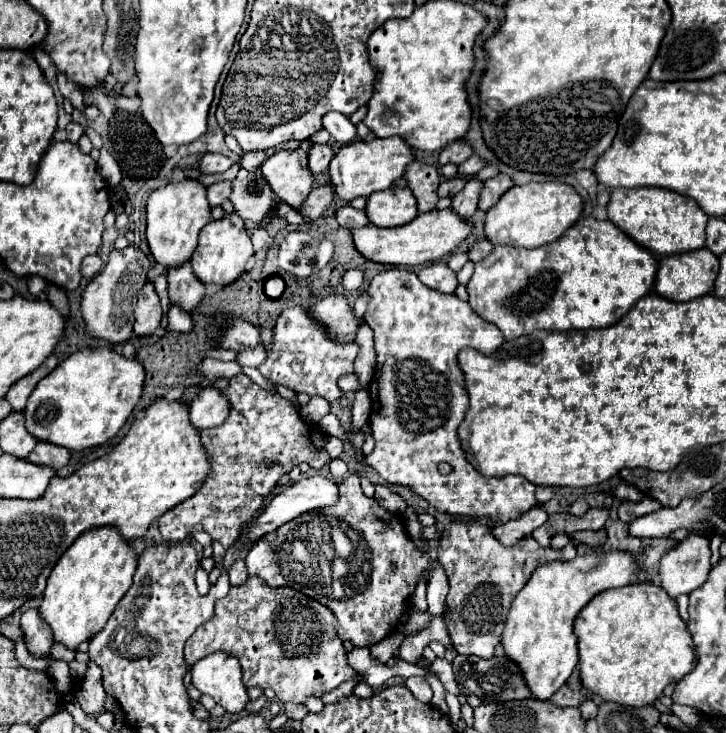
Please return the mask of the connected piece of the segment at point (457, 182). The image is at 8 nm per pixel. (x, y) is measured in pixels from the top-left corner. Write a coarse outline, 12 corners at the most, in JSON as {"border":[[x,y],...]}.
{"border":[[465,176],[443,180],[439,196],[455,196],[467,184]]}

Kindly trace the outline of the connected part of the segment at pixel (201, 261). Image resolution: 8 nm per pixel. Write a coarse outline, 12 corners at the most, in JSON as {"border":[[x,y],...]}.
{"border":[[211,220],[191,256],[203,284],[227,286],[253,258],[245,220]]}

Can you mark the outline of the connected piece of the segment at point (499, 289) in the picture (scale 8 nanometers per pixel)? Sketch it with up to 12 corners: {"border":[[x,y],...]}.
{"border":[[583,216],[553,244],[495,246],[469,304],[507,340],[607,328],[657,256]]}

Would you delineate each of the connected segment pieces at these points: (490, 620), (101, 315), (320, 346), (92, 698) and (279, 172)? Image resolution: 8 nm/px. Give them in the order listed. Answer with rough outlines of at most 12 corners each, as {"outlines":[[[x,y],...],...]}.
{"outlines":[[[451,522],[439,542],[445,624],[459,654],[493,658],[531,572],[577,556]],[[135,246],[111,250],[83,292],[91,336],[121,344],[151,260]],[[305,306],[283,310],[259,372],[293,392],[343,396],[357,342]],[[89,660],[77,698],[87,716],[105,708],[101,668]],[[279,150],[261,164],[281,202],[301,208],[313,190],[307,154]]]}

